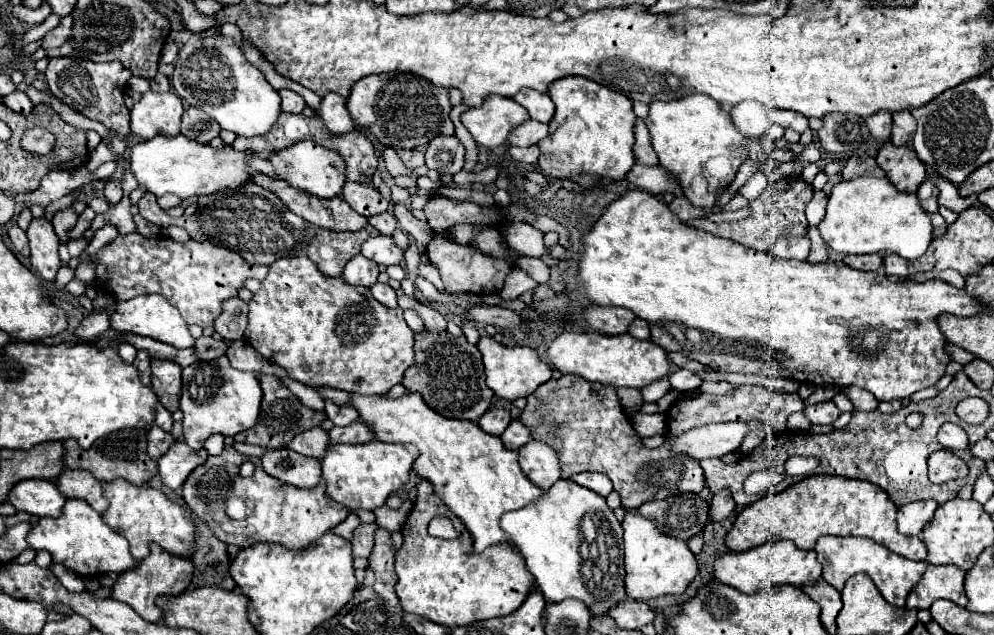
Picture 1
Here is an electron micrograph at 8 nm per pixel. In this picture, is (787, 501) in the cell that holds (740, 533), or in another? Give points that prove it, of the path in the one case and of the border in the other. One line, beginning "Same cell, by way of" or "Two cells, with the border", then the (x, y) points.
Same cell, by way of (750, 528)

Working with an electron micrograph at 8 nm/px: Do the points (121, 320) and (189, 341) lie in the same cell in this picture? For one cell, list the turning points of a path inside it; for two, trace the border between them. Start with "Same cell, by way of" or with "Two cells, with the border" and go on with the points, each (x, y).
Same cell, by way of (163, 328)

